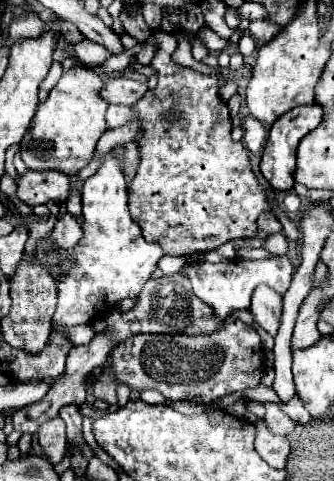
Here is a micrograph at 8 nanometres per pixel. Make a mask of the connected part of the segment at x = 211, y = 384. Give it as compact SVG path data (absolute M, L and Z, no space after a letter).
M228 319L222 329L218 329L212 335L198 335L198 337L188 337L188 335L134 335L120 343L118 349L112 351L110 361L104 363L102 373L98 377L88 375L86 377L86 389L90 387L94 399L102 399L108 405L118 403L118 385L128 385L132 391L146 391L146 389L156 389L160 391L168 401L196 401L196 403L212 403L214 399L222 397L224 393L230 391L246 391L254 389L260 385L262 377L262 345L258 333L238 321L238 319Z

